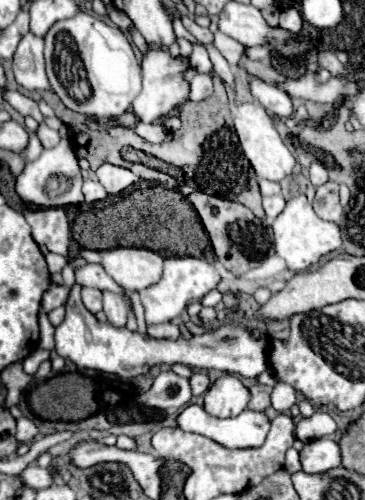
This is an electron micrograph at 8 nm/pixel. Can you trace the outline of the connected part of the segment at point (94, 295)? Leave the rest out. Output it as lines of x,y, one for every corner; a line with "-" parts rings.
82,288
80,290
80,296
82,296
82,302
84,302
84,306
92,312
92,314
96,314
98,310
102,310
102,292
100,290
96,290
96,288

